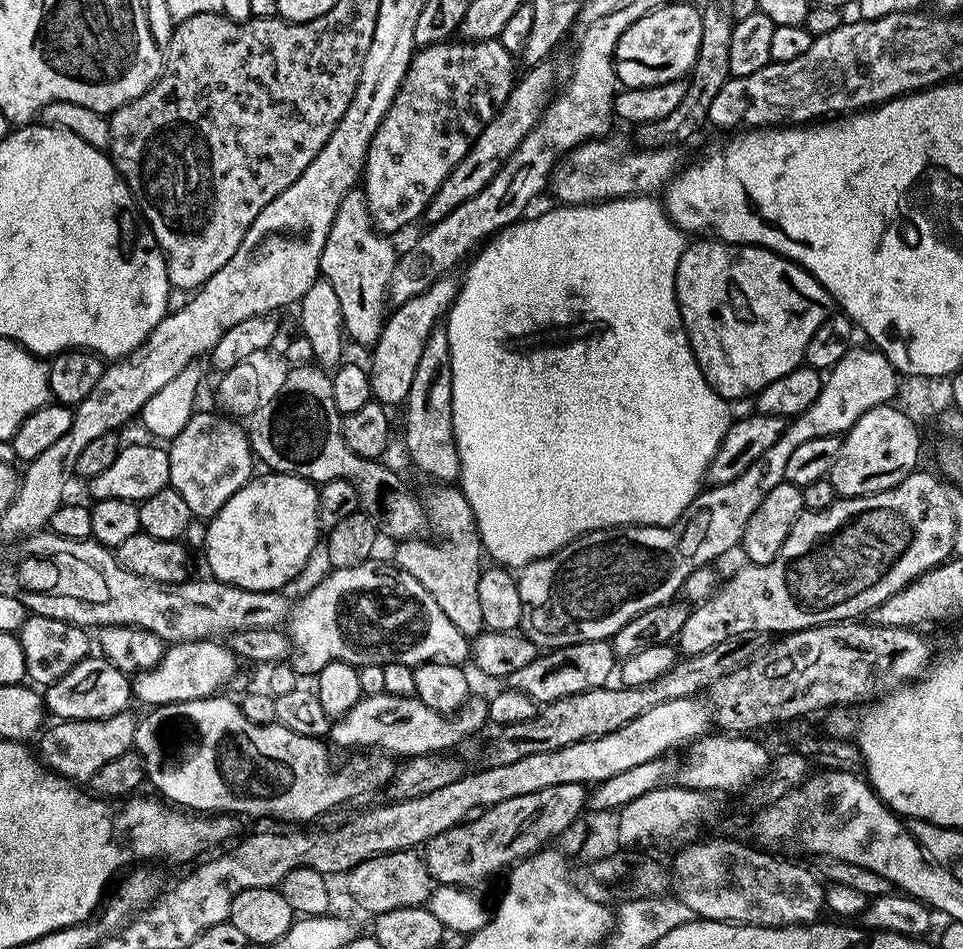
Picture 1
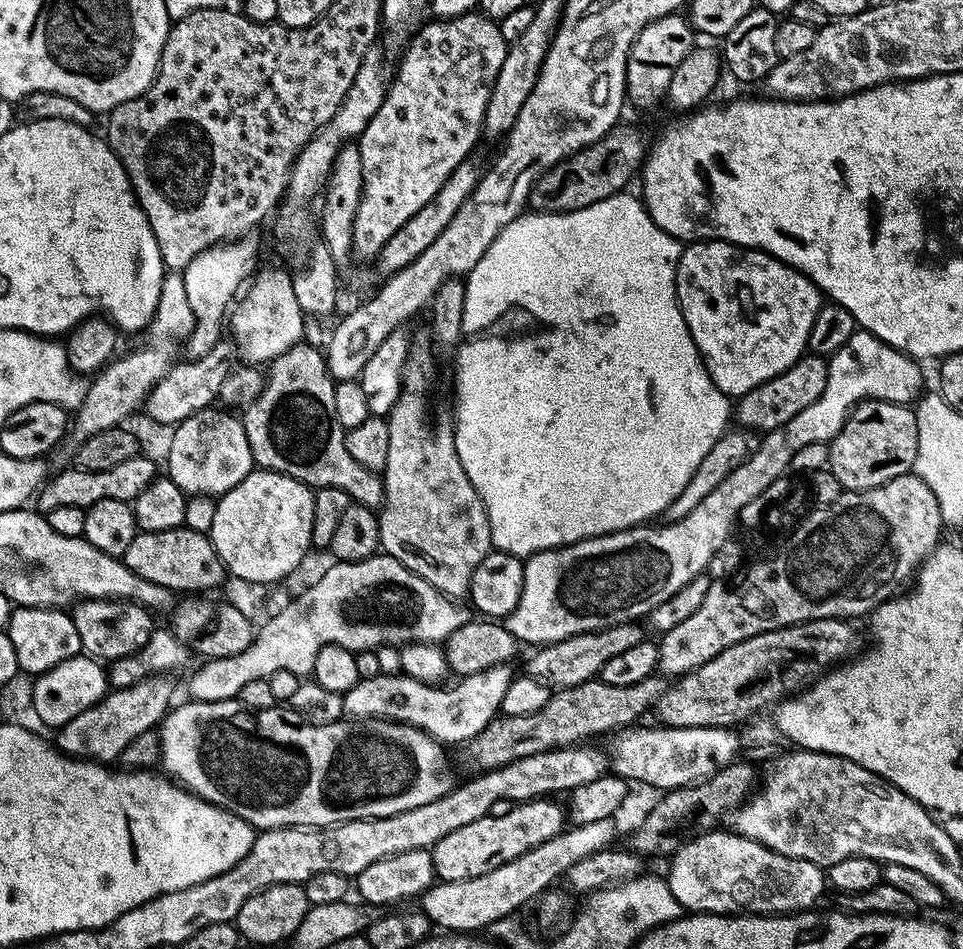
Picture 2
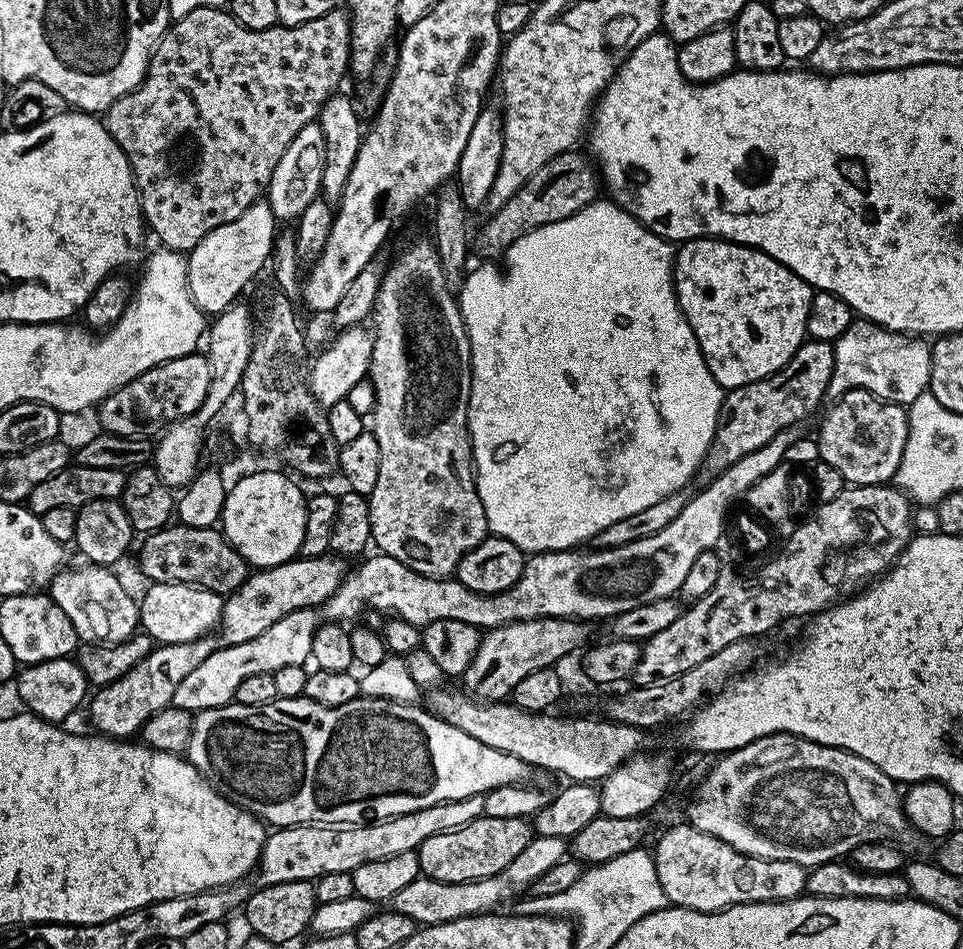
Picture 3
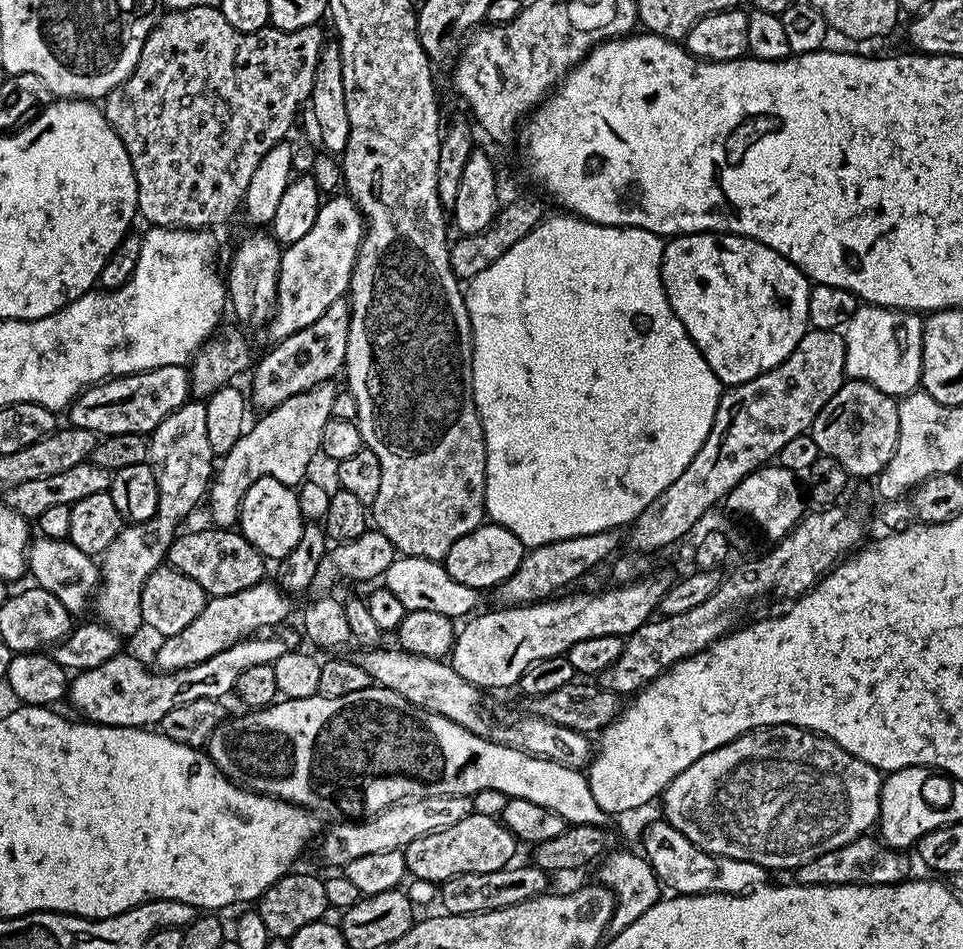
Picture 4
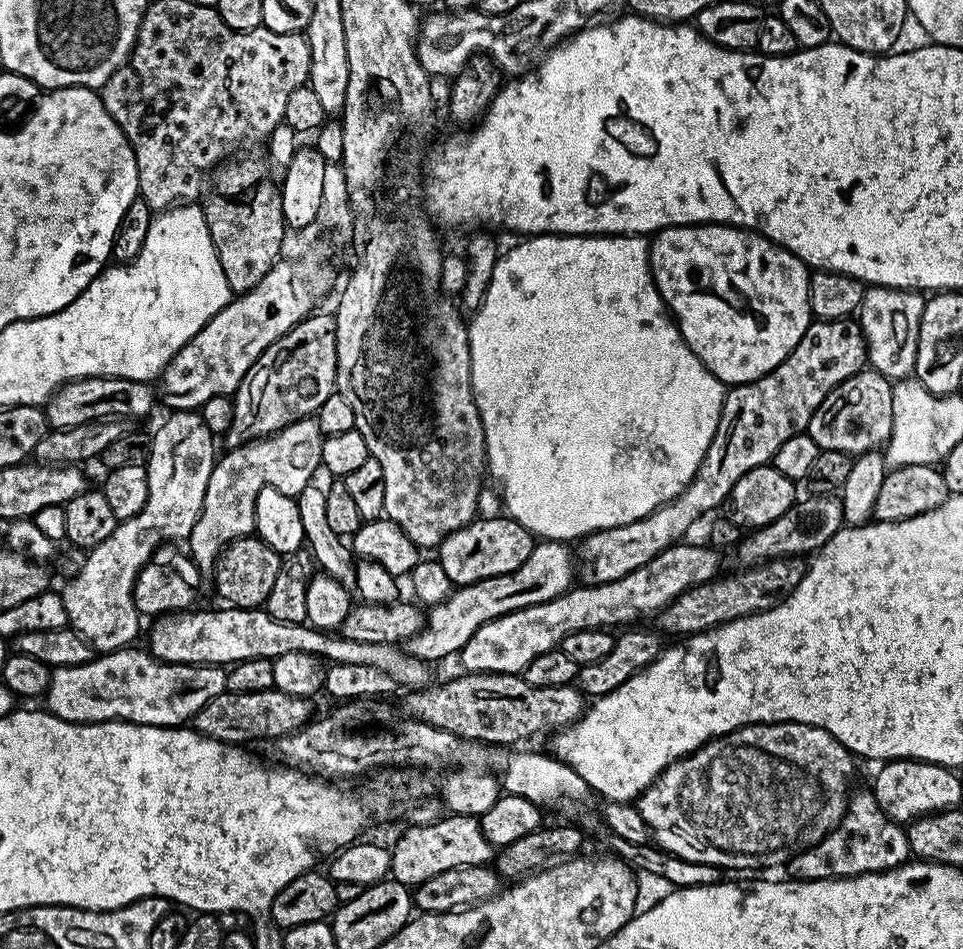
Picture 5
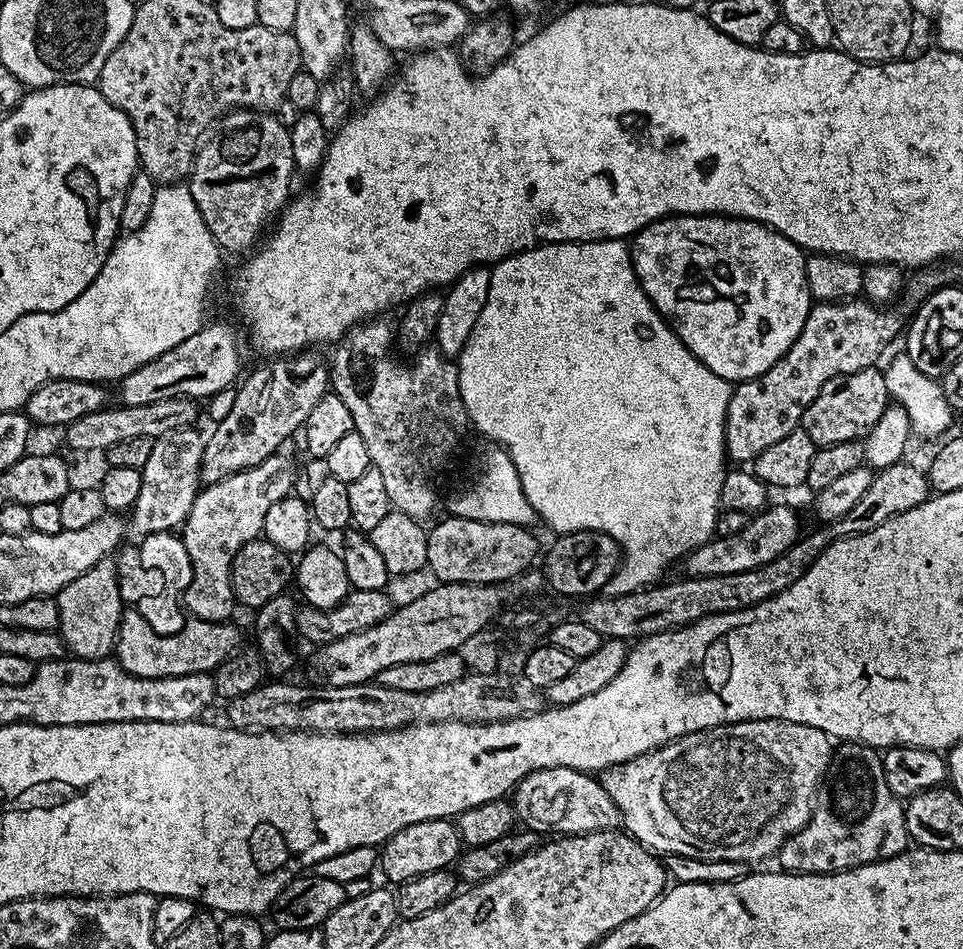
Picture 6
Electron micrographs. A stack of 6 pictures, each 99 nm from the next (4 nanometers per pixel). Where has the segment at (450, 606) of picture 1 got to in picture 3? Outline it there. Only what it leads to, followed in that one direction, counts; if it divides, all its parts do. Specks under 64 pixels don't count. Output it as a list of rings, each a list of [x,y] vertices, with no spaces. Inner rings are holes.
[[[420,240],[417,244],[410,245],[393,264],[389,263],[385,267],[384,277],[376,298],[375,320],[376,332],[374,328],[374,335],[371,337],[370,379],[376,391],[376,405],[370,417],[370,431],[374,434],[374,438],[378,438],[378,450],[382,450],[382,466],[378,474],[378,486],[374,486],[374,490],[368,495],[372,544],[380,547],[377,549],[383,555],[402,562],[418,574],[448,578],[455,573],[464,555],[484,541],[484,537],[489,535],[489,530],[486,522],[486,510],[482,506],[482,498],[478,498],[476,489],[476,470],[472,463],[472,435],[468,432],[468,407],[472,389],[472,351],[468,341],[468,331],[460,313],[460,301],[457,293],[446,282],[436,249],[429,241],[427,244],[426,241]]]

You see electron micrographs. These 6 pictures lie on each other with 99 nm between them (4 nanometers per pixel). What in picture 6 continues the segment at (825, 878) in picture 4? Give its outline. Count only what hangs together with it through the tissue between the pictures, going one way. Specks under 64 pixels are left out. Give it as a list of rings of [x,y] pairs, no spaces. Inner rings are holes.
[[[840,742],[835,745],[832,761],[828,764],[828,775],[822,791],[814,801],[812,817],[780,848],[779,867],[797,876],[825,876],[828,872],[844,872],[848,868],[861,868],[876,860],[885,860],[905,851],[910,841],[906,830],[904,804],[886,786],[886,774],[881,753],[875,748],[855,742]]]

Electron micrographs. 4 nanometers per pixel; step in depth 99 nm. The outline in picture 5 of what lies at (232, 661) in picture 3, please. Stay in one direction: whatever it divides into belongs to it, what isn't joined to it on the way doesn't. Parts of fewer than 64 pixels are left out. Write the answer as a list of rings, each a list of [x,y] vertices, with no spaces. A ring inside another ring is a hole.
[[[139,647],[120,648],[117,652],[97,655],[90,662],[78,666],[52,669],[46,693],[47,711],[75,724],[101,724],[107,720],[126,720],[129,724],[149,724],[159,728],[184,726],[202,710],[212,698],[217,698],[228,687],[228,674],[214,664],[165,664],[151,652]]]

